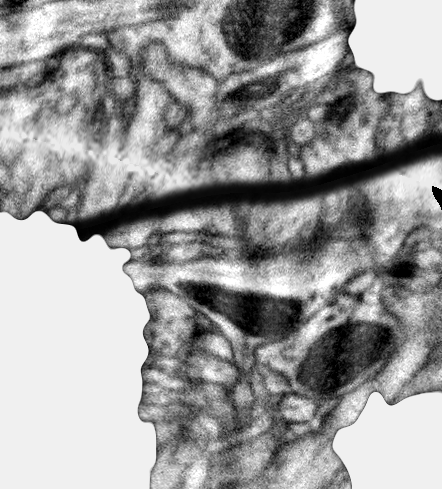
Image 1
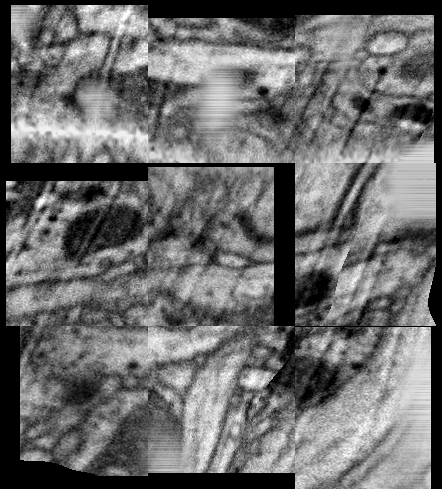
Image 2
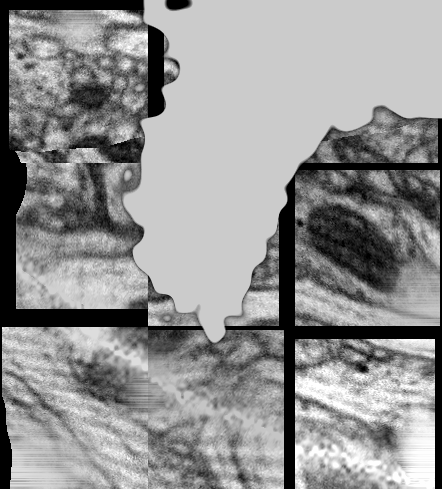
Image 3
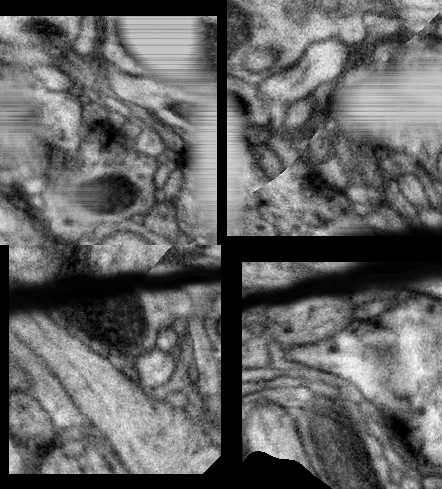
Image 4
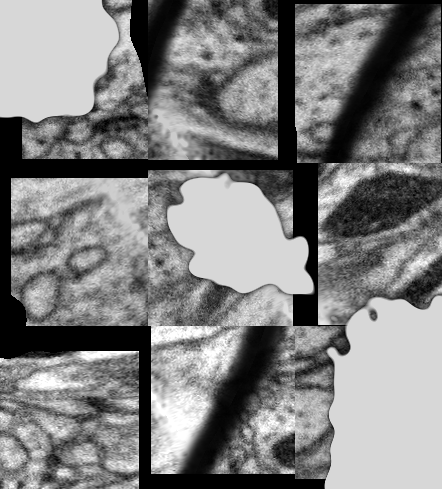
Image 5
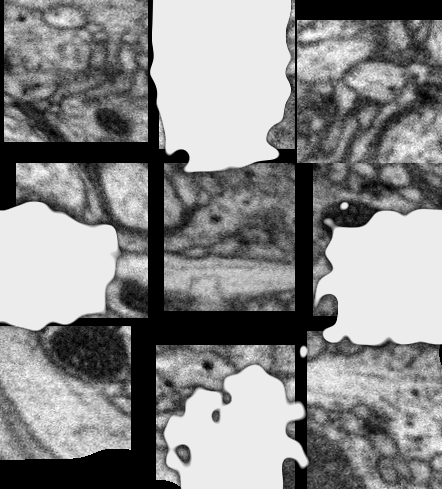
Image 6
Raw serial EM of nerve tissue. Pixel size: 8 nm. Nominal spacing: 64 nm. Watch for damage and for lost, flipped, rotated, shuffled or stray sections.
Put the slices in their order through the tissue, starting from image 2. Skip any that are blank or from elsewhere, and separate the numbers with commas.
2, 6, 3, 4, 1, 5

